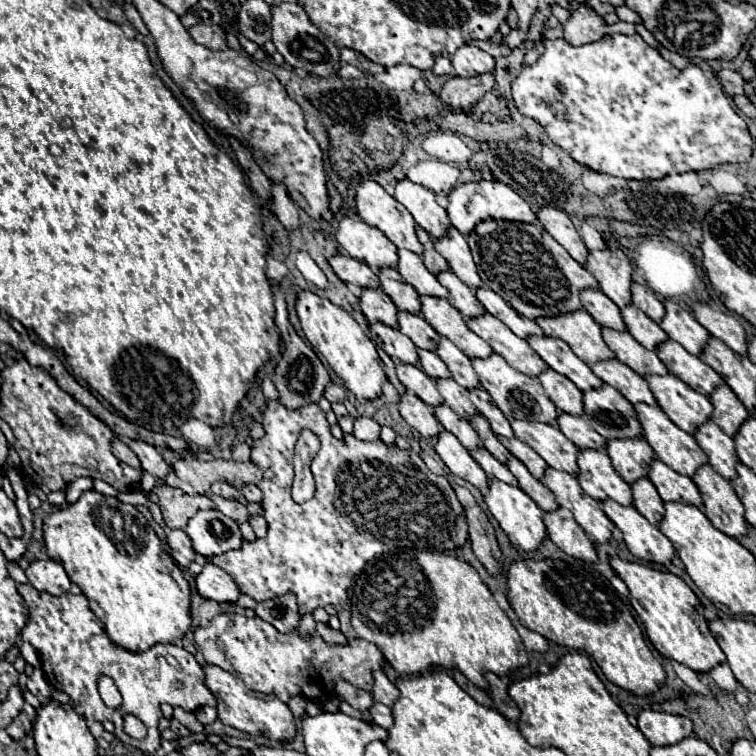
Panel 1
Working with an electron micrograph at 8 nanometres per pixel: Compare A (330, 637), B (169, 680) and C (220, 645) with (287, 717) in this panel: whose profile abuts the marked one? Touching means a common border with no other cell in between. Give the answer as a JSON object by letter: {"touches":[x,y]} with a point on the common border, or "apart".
{"A":"apart","B":{"touches":[208,688]},"C":{"touches":[245,684]}}

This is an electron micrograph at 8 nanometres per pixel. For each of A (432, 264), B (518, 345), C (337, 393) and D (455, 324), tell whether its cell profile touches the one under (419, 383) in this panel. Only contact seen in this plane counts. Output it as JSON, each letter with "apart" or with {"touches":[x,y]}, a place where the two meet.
{"A":"apart","B":"apart","C":"apart","D":"apart"}

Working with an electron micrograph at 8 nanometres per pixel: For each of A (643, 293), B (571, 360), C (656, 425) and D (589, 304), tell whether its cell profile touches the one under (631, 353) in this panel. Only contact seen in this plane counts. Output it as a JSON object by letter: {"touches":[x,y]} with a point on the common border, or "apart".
{"A":"apart","B":"apart","C":"apart","D":{"touches":[613,328]}}

